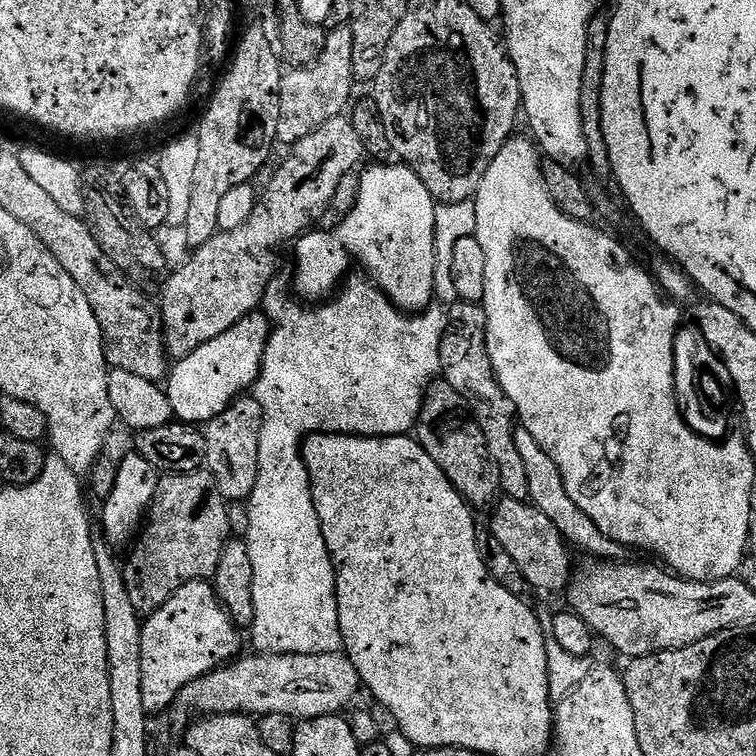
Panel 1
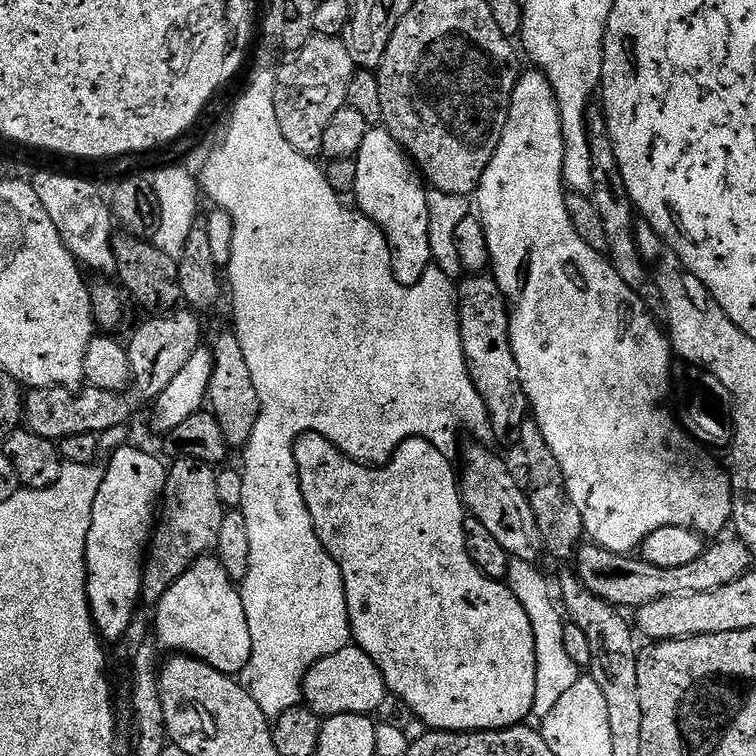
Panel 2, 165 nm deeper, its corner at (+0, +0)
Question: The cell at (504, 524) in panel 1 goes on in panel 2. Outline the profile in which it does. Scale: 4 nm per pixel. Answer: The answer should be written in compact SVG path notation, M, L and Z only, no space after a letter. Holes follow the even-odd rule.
M731 539L720 540L717 544L709 543L695 562L686 562L686 566L673 568L650 566L642 559L611 552L588 542L575 553L574 572L598 598L610 602L621 610L629 610L628 608L639 610L650 602L658 602L662 598L689 596L718 590L722 586L730 586L730 582L745 576L753 567L754 557L740 539Z

